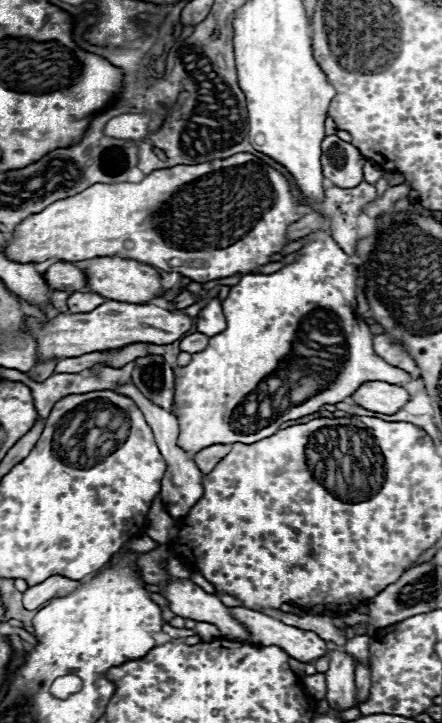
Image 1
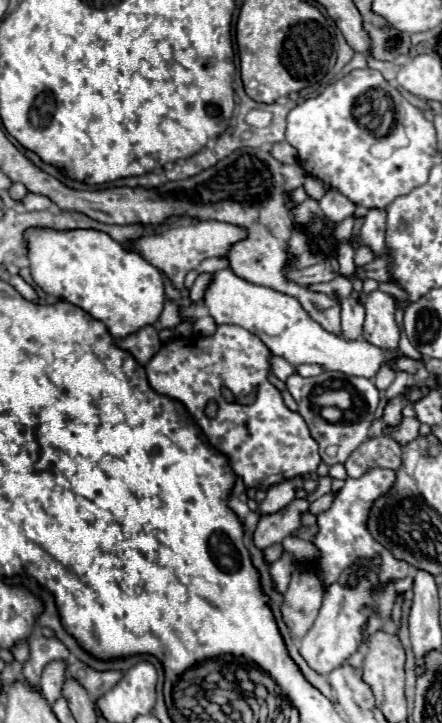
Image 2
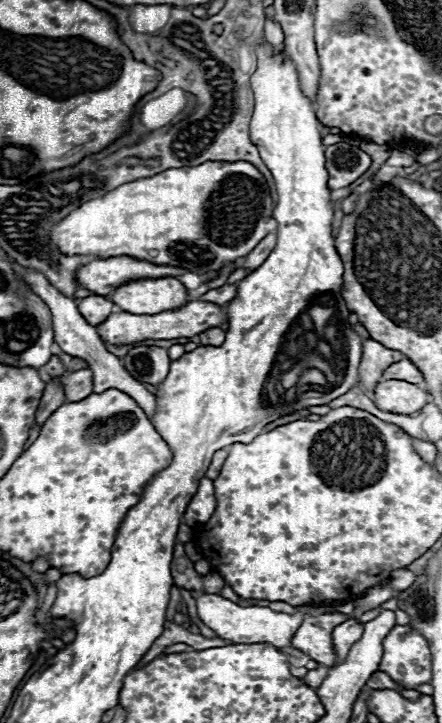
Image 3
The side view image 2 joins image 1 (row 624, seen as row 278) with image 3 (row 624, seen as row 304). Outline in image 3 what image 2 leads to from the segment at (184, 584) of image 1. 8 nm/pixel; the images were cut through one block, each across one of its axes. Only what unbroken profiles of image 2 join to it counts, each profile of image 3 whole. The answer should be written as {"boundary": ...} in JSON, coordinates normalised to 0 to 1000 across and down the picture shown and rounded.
{"boundary":[[[462,822],[443,830],[448,838],[448,855],[480,869],[493,882],[534,888],[534,891],[588,891],[588,888],[606,888],[624,896],[652,893],[652,888],[661,885],[670,869],[679,869],[679,863],[692,855],[688,841],[697,838],[670,838],[674,844],[665,849],[647,849],[647,846],[620,846],[602,838],[538,838],[525,830],[511,830],[493,822]]]}

